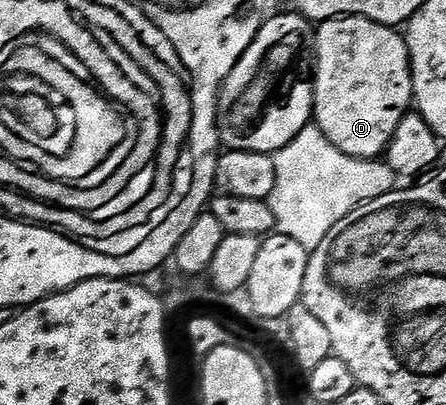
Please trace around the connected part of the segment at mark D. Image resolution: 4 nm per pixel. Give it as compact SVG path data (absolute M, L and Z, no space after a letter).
M338 16L317 25L314 50L313 123L322 131L324 138L336 146L336 150L361 160L379 159L414 104L414 79L410 73L410 55L406 49L405 35L397 27L377 24L363 16Z

